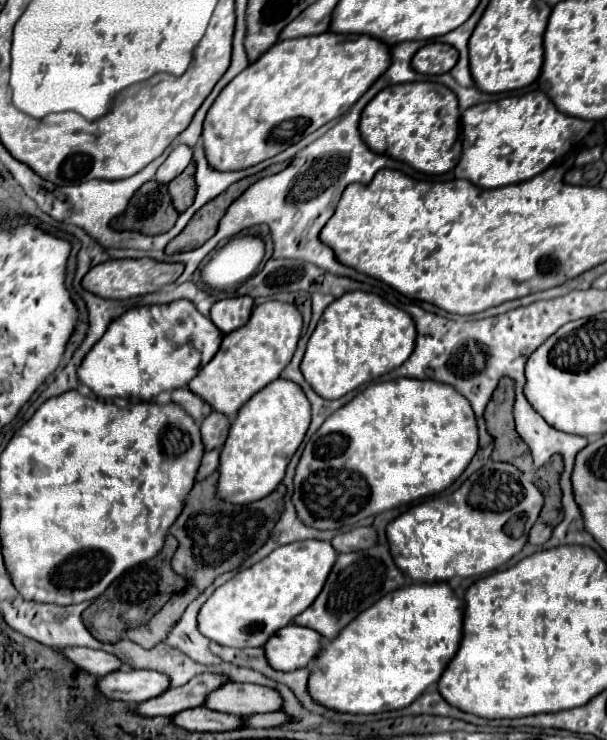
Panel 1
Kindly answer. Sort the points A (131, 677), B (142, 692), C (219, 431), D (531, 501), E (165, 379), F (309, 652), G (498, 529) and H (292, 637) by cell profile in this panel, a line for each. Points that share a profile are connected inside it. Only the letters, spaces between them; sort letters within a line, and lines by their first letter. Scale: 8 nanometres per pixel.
A B
C
D G
E
F H

